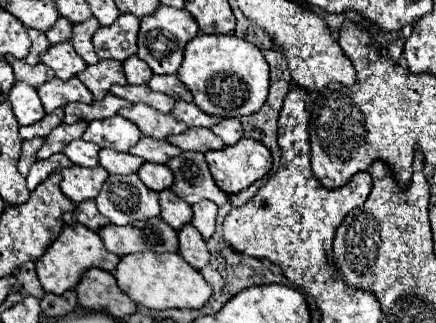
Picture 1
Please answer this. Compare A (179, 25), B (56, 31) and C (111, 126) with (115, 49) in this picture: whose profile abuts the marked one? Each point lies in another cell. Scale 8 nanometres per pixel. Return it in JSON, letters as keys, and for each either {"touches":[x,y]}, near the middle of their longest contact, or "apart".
{"A":{"touches":[136,36]},"B":"apart","C":"apart"}

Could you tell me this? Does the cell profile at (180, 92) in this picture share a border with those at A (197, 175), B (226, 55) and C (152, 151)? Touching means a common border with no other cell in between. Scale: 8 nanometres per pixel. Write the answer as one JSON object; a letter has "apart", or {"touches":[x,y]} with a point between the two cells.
{"A":"apart","B":{"touches":[186,86]},"C":"apart"}

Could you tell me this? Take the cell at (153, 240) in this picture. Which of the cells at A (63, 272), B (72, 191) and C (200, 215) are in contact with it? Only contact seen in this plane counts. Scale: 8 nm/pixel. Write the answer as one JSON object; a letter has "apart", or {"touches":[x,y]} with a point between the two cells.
{"A":{"touches":[105,246]},"B":"apart","C":"apart"}

